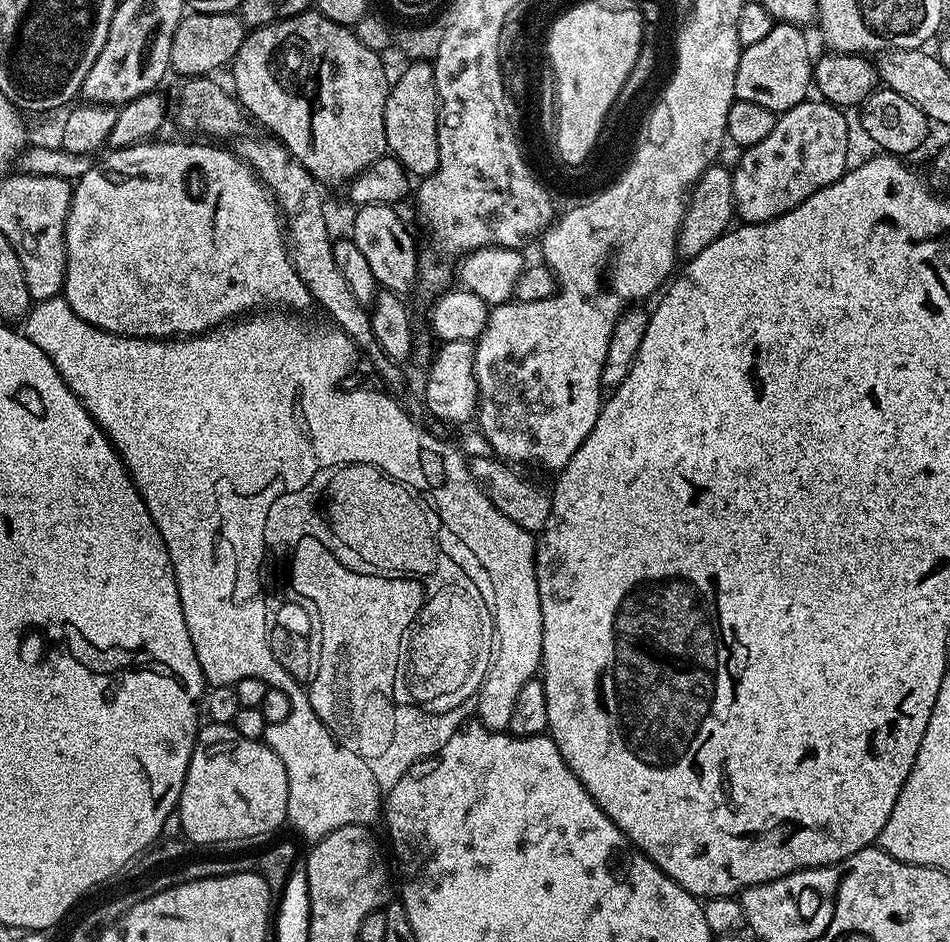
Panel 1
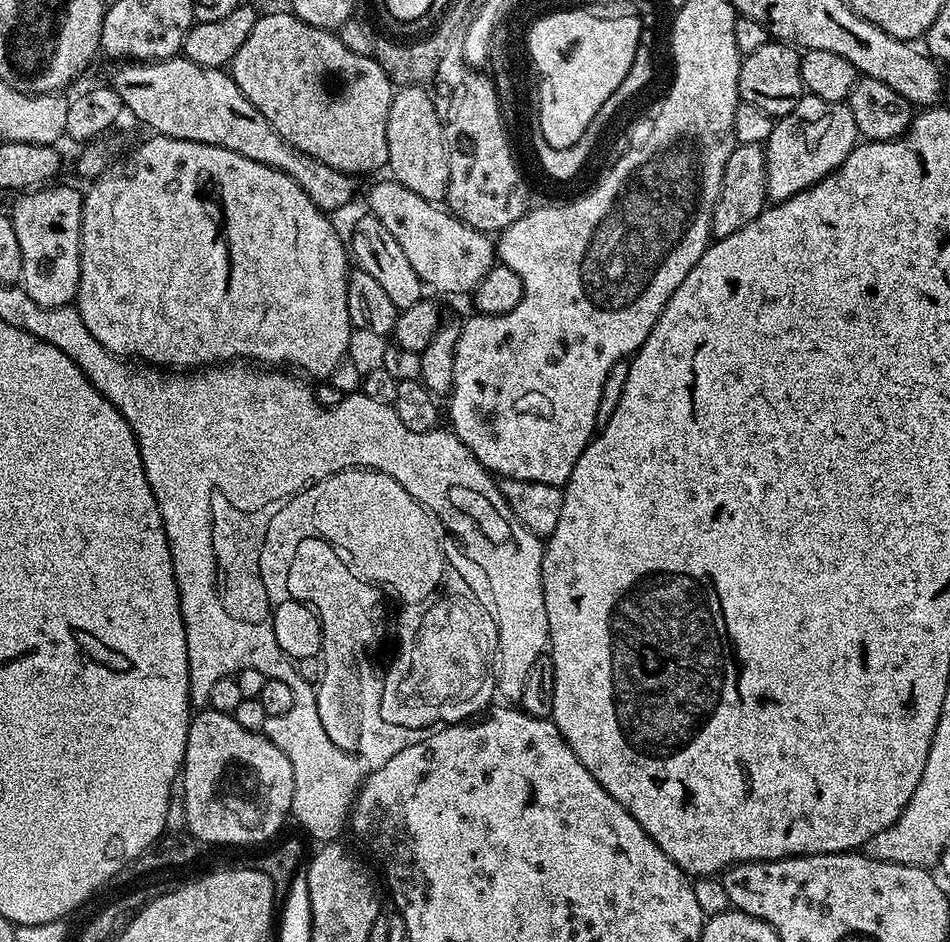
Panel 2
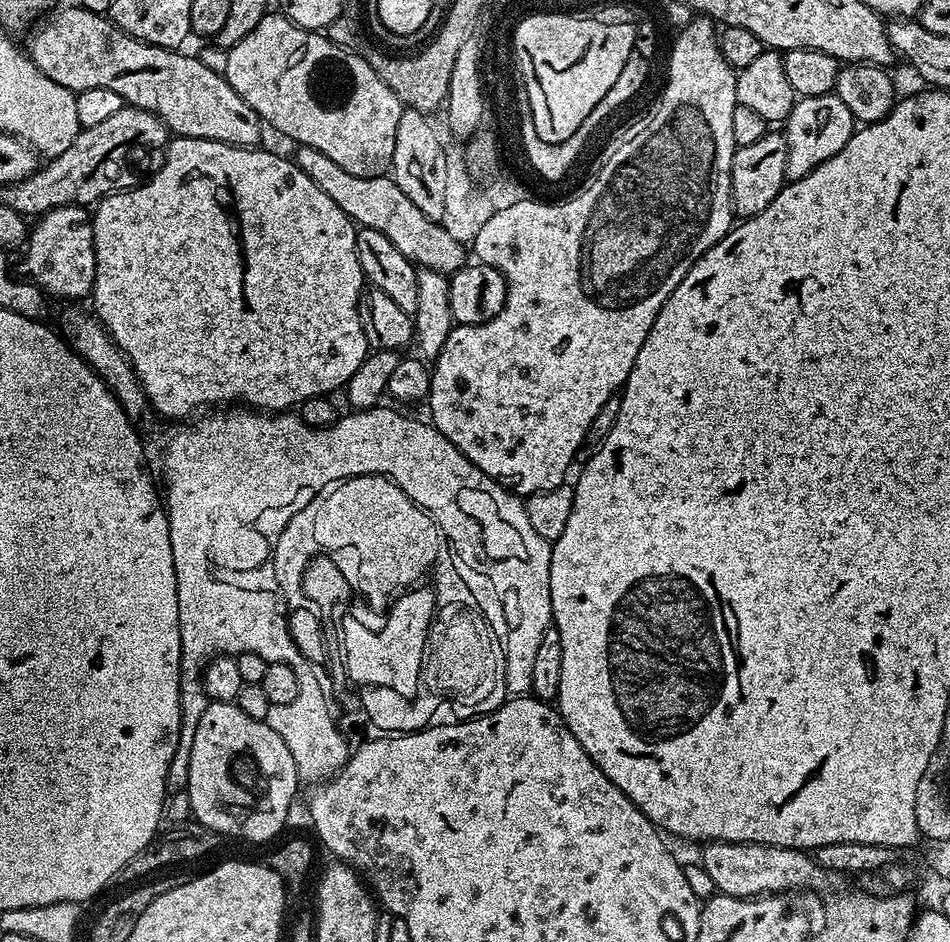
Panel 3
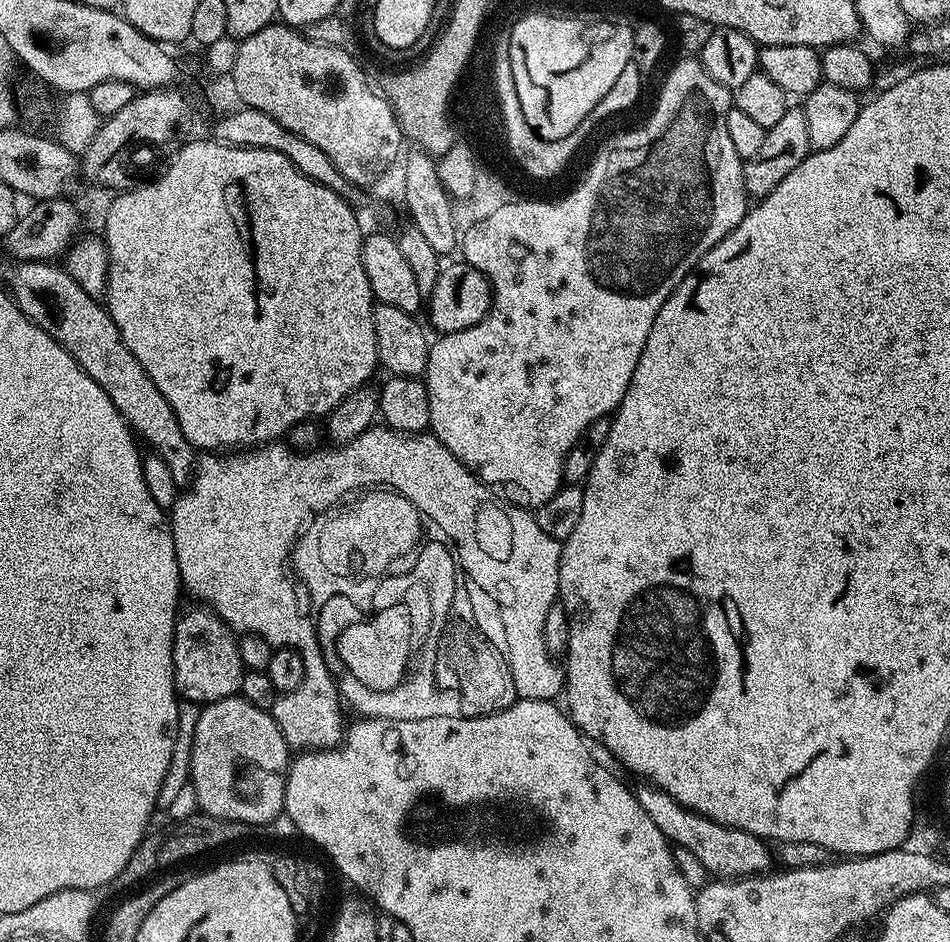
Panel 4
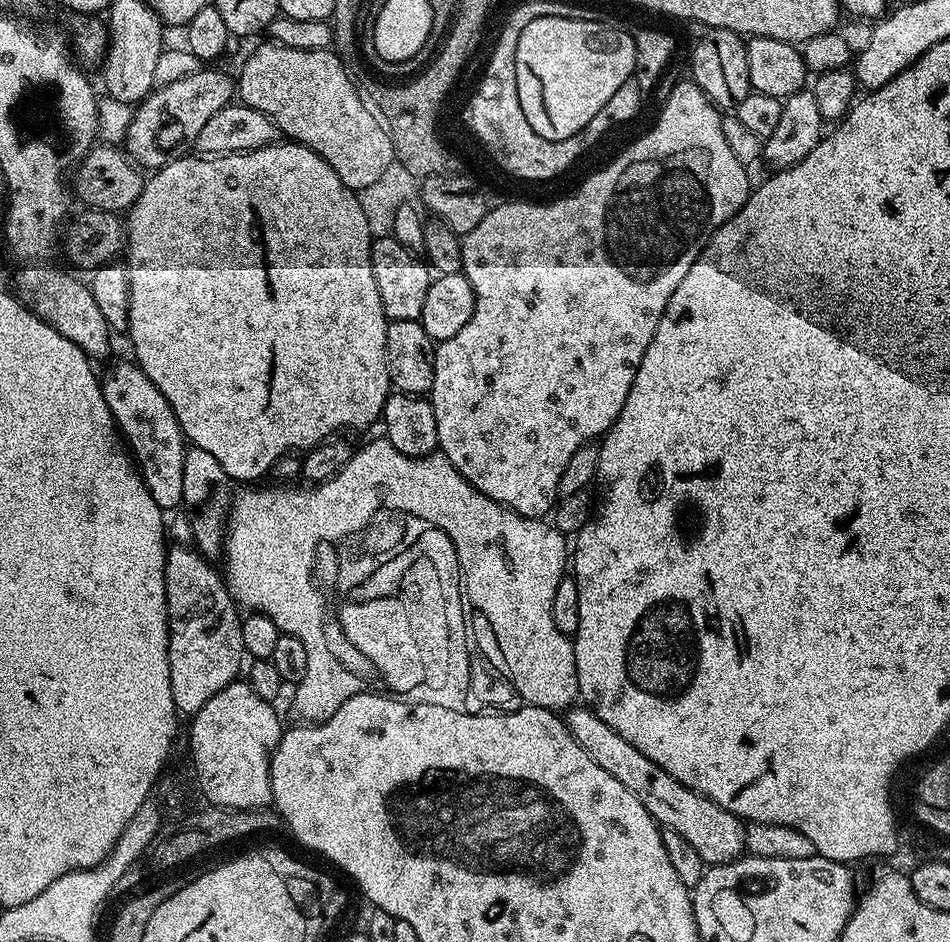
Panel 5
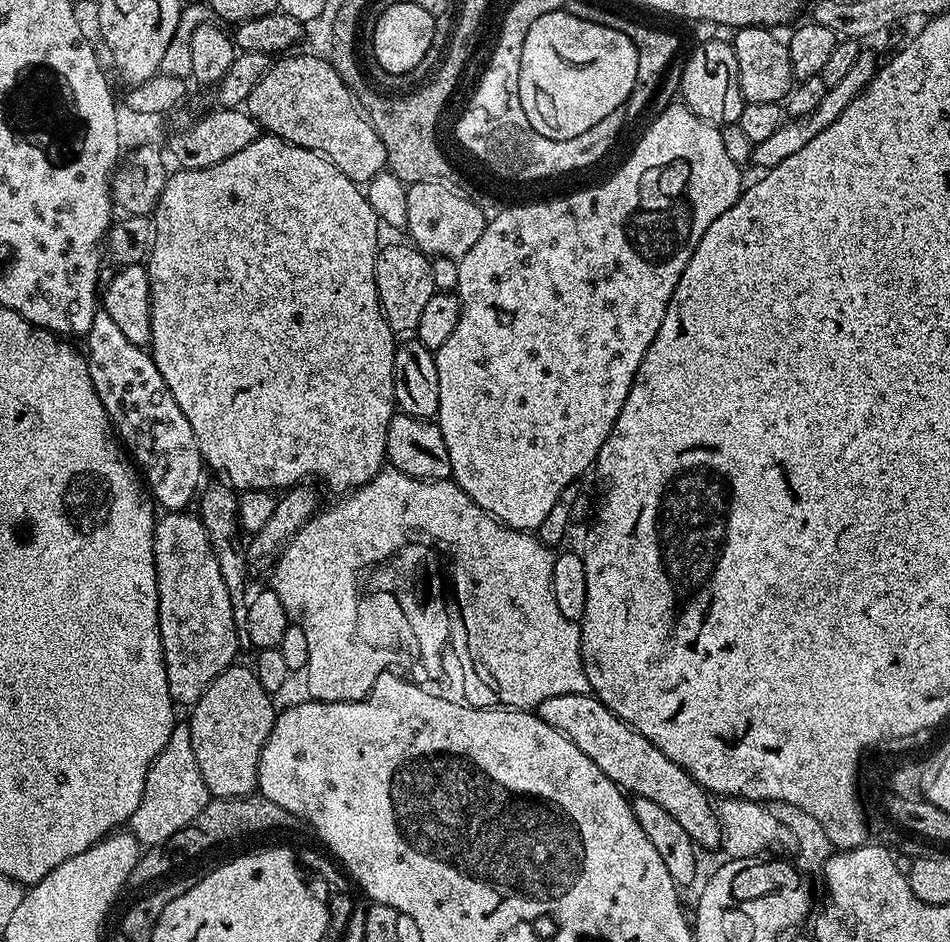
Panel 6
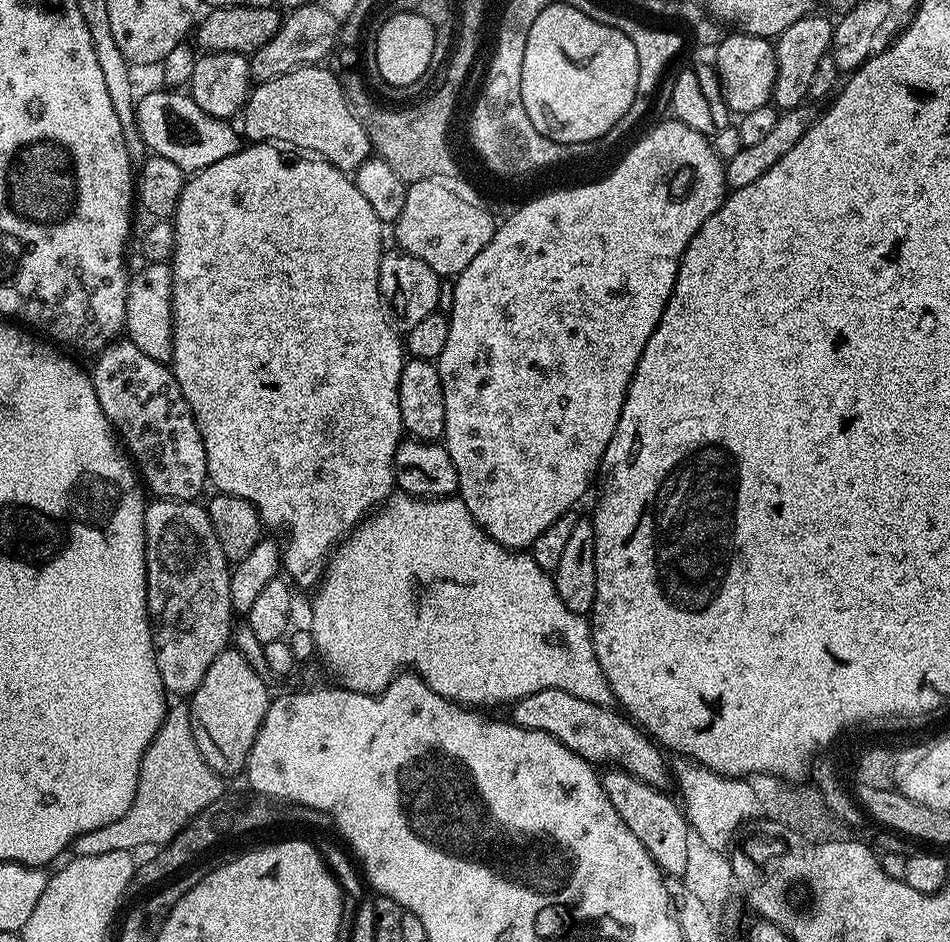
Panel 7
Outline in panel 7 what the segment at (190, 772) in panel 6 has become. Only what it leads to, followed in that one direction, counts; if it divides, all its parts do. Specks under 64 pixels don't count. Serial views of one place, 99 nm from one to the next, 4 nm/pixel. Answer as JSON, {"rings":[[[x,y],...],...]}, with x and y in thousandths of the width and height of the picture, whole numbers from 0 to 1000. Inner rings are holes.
{"rings":[[[185,745],[176,753],[173,769],[152,798],[147,810],[145,839],[141,851],[128,868],[116,876],[84,886],[77,896],[83,909],[119,906],[120,902],[144,903],[147,898],[173,898],[208,863],[236,843],[237,829],[213,803],[204,786],[201,751]]]}

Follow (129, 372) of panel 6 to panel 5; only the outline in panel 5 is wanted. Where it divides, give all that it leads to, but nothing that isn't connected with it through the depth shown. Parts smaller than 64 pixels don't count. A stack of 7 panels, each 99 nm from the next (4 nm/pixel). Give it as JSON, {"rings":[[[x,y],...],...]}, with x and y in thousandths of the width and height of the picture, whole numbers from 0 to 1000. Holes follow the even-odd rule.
{"rings":[[[142,383],[117,389],[106,404],[108,421],[116,432],[118,445],[141,483],[152,515],[162,533],[174,544],[192,535],[192,507],[197,470],[186,442],[175,423]]]}

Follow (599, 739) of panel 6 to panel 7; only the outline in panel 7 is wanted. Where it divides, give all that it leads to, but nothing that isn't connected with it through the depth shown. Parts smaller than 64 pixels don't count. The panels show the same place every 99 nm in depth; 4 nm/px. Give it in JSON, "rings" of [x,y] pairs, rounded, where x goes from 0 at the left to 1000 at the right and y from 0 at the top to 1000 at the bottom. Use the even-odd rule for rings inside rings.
{"rings":[[[582,730],[551,739],[548,743],[542,744],[538,752],[538,768],[544,769],[546,773],[574,777],[617,808],[637,808],[640,813],[655,815],[676,830],[698,833],[699,809],[695,803],[696,795],[668,768],[656,759],[653,761],[646,756],[640,756],[644,754],[639,751],[622,747],[596,732]]]}

